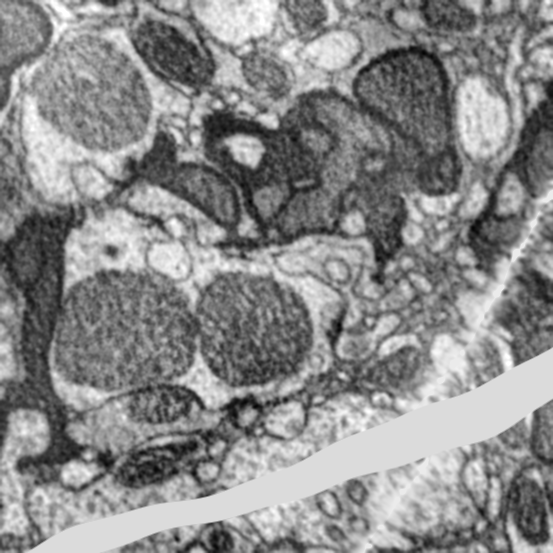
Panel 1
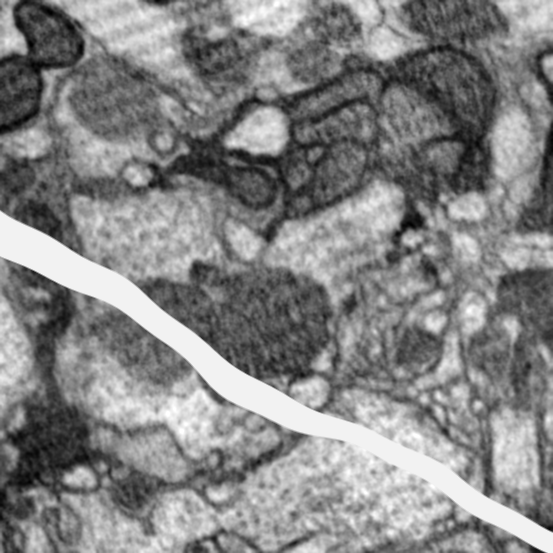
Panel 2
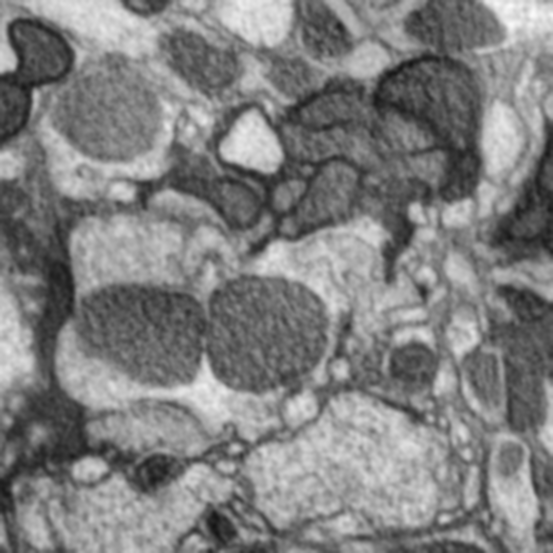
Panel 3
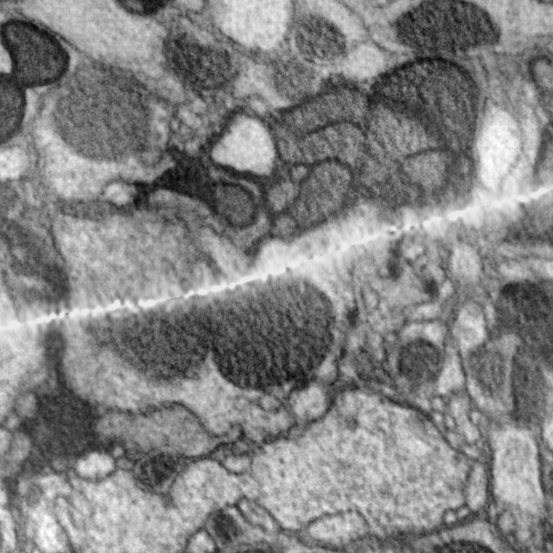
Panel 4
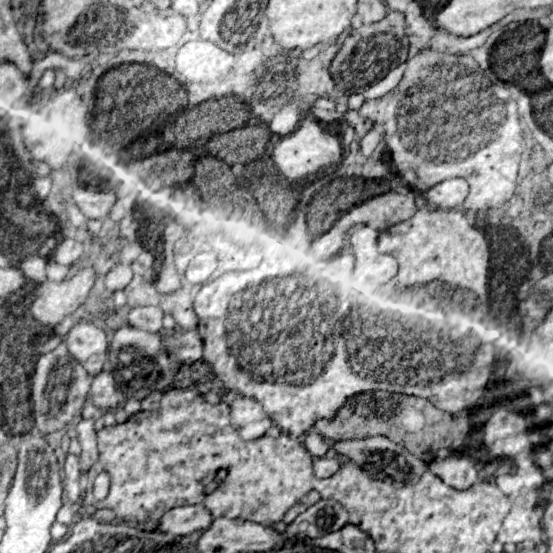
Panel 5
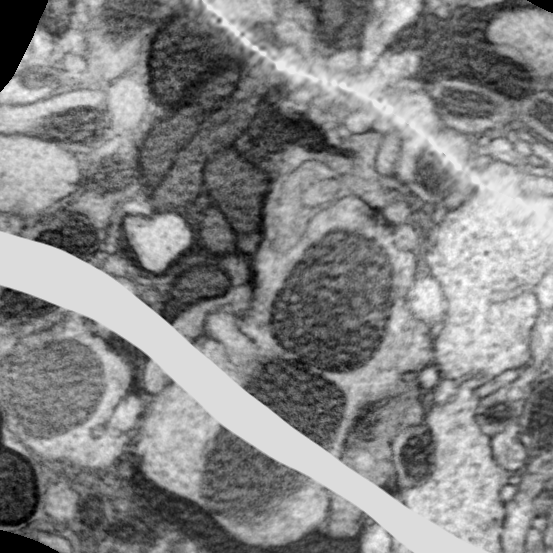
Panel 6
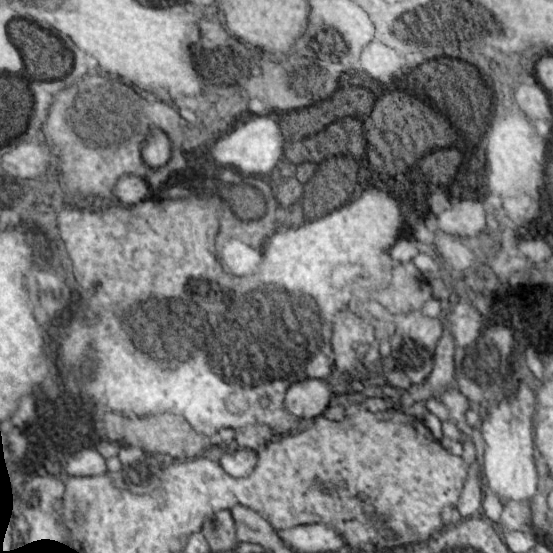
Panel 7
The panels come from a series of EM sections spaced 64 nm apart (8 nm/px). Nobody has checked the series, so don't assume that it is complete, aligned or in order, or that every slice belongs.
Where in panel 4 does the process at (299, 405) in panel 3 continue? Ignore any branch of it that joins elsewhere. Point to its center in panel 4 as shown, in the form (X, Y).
(311, 401)

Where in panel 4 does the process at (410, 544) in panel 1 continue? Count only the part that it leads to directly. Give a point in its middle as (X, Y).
(336, 530)

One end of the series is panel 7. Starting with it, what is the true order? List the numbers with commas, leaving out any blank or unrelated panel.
7, 2, 4, 3, 6, 5, 1

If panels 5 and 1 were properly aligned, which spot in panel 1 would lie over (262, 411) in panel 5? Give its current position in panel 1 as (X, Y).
(273, 411)

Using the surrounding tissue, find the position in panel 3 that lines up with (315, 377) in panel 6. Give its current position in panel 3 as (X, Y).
(197, 345)

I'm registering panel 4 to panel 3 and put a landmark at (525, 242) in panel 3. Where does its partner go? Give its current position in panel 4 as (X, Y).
(531, 240)

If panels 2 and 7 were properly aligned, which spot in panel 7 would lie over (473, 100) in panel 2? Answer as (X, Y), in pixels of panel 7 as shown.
(469, 107)

